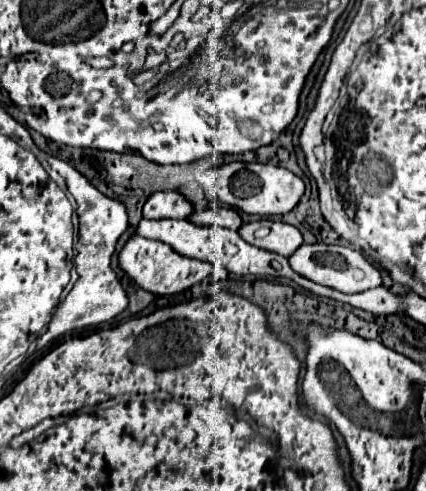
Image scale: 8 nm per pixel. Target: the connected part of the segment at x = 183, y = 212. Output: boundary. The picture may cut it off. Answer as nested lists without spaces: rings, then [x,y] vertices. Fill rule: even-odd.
[[[155,192],[143,206],[143,218],[189,218],[193,214],[193,204],[185,200],[179,192]]]

